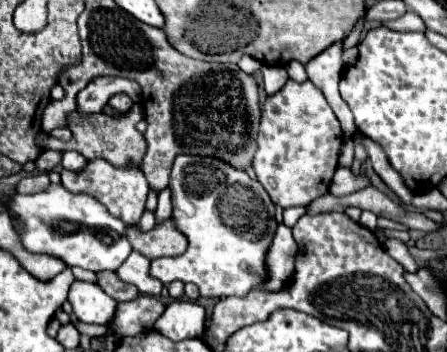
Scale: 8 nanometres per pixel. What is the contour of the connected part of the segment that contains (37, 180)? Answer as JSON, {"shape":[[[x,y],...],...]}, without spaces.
{"shape":[[[38,173],[38,175],[30,175],[26,179],[22,179],[18,185],[16,185],[16,191],[22,193],[22,195],[32,195],[32,193],[38,193],[38,191],[44,191],[48,187],[50,179],[48,179],[48,173]]]}

